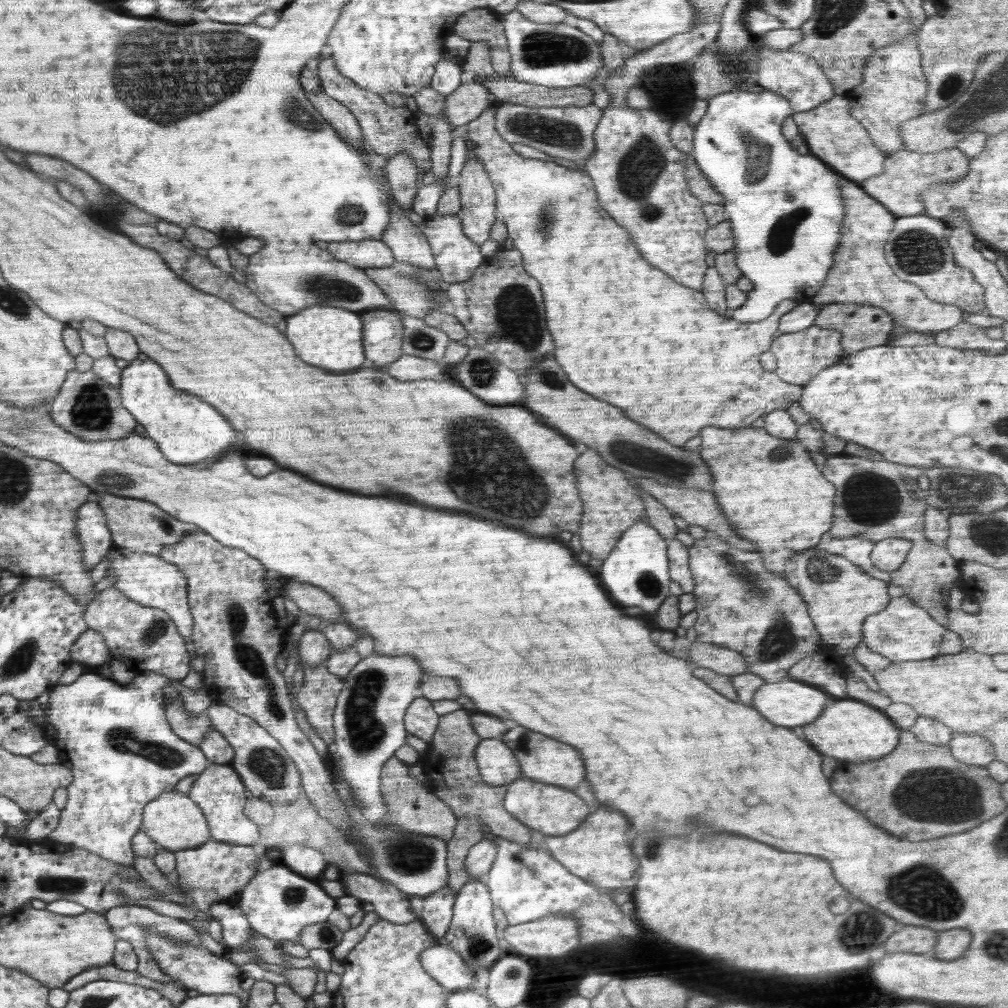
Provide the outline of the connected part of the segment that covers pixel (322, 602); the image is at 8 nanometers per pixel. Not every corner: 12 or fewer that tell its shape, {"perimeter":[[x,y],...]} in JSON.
{"perimeter":[[284,579],[290,597],[306,617],[327,623],[343,616],[335,598],[322,588]]}

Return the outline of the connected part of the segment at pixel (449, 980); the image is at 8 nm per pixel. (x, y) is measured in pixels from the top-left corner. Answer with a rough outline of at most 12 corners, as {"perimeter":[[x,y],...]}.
{"perimeter":[[450,946],[419,959],[448,993],[472,989],[476,973]]}

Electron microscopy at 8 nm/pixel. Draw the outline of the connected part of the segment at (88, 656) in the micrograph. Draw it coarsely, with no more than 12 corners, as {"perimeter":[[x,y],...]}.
{"perimeter":[[90,628],[75,642],[74,661],[92,666],[112,659],[103,634]]}

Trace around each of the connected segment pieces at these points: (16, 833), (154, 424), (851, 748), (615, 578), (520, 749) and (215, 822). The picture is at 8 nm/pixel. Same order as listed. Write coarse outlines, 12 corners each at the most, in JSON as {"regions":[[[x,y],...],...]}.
{"regions":[[[54,801],[24,830],[6,827],[6,837],[36,842],[60,823]],[[152,359],[119,382],[126,410],[174,464],[238,450],[210,404]],[[833,699],[804,724],[820,754],[864,762],[900,729],[862,701]],[[645,521],[604,559],[602,582],[655,614],[670,595],[667,540]],[[522,726],[501,739],[522,777],[571,791],[585,779],[580,754]],[[209,764],[188,796],[214,841],[255,846],[258,825],[229,764]]]}

